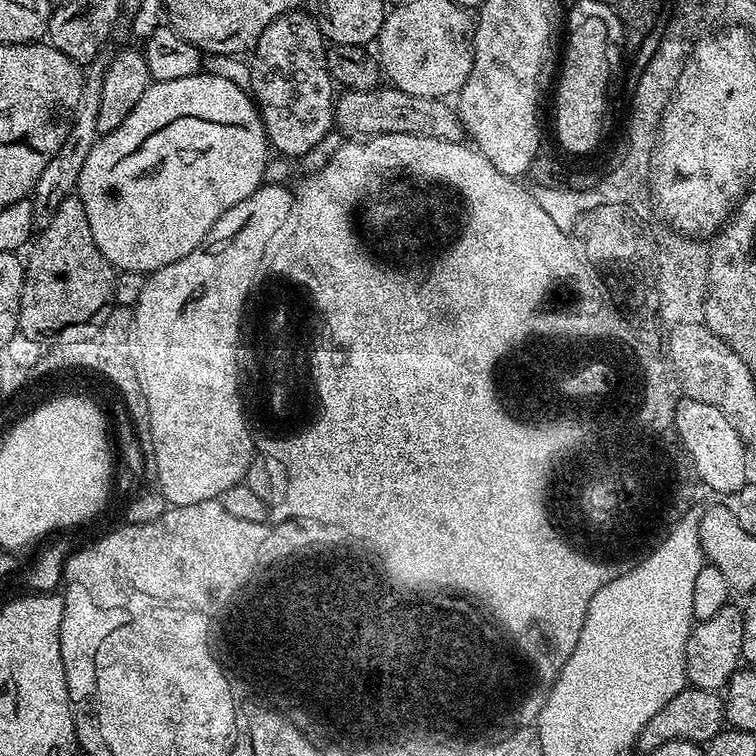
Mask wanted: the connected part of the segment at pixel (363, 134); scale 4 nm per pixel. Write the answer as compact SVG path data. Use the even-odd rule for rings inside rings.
M380 86L375 90L357 92L341 91L334 100L334 124L352 138L367 138L378 134L414 134L431 136L451 144L461 143L466 133L456 109L451 103L431 96L411 96L391 86Z

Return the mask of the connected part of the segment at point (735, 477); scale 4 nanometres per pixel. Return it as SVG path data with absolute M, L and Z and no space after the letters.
M681 399L677 406L677 434L680 435L680 443L694 469L695 475L700 475L700 480L712 492L736 492L743 484L747 484L746 458L748 451L741 436L741 429L737 427L731 416L727 416L718 406L710 406L704 402Z

